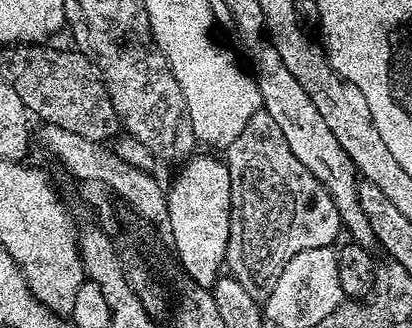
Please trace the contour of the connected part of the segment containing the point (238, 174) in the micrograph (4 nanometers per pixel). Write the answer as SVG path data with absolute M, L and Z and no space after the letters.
M262 108L251 117L249 124L245 124L241 136L237 136L237 140L233 140L233 144L226 147L225 161L229 168L229 180L231 181L231 217L237 227L229 232L225 266L228 271L231 269L232 276L239 281L239 286L244 290L244 295L248 299L265 300L273 292L273 286L277 284L277 276L281 276L285 264L289 264L289 260L293 260L293 256L297 256L297 252L305 252L309 248L331 246L334 238L338 236L339 230L341 234L337 204L333 204L333 196L329 196L329 192L323 187L321 180L317 180L317 176L313 176L313 172L309 172L309 168L305 168L305 164L301 164L301 160L297 160L297 156L293 156L293 152L289 149L289 140L285 140L285 135L281 132L277 120L273 120L273 116L269 116L267 111Z

